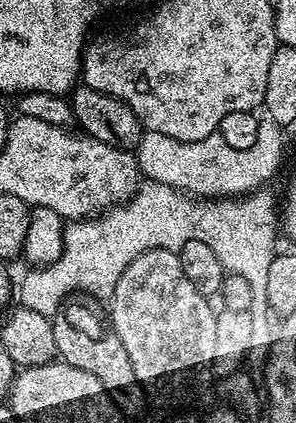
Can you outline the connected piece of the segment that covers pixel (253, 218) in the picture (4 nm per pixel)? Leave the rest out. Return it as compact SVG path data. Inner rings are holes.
M147 180L145 183L139 184L136 192L121 205L114 206L113 209L107 209L101 215L95 215L88 217L80 221L70 221L65 226L63 231L63 251L59 258L52 262L50 265L44 265L41 267L31 268L30 274L22 281L22 286L17 286L16 293L22 296L20 301L21 308L31 309L32 311L40 311L40 315L45 317L53 318L54 314L58 312L58 309L71 295L82 295L78 293L87 293L90 297L104 297L104 299L110 299L113 292L116 291L116 285L118 284L120 277L124 274L124 269L128 267L130 263L138 255L143 255L144 252L152 248L164 248L177 251L180 247L184 247L184 243L188 243L188 239L200 239L200 243L206 243L207 241L218 241L218 245L222 245L222 259L220 263L226 261L224 268L230 265L230 268L226 270L227 273L235 273L240 275L252 286L252 291L256 295L265 294L266 288L268 287L268 271L270 270L272 259L276 256L276 248L274 244L277 243L278 237L280 241L280 209L276 204L274 205L274 197L269 193L269 188L263 187L256 189L252 193L245 194L241 197L224 197L221 199L195 199L193 196L187 195L182 192L181 189L173 189L168 187L164 183L159 181ZM226 213L238 213L238 229L234 229L234 237L230 237L230 229L226 229Z

